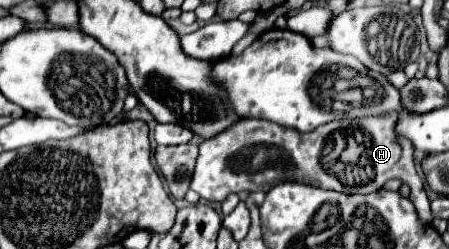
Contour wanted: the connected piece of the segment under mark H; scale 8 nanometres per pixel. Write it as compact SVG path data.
M397 112L379 114L379 116L363 116L363 118L341 118L329 124L317 126L311 132L293 132L293 128L277 128L277 124L265 124L265 120L237 120L225 132L219 132L213 138L207 138L199 144L199 158L195 166L195 174L191 180L191 190L195 190L205 202L223 202L229 194L241 192L269 192L273 186L283 182L301 182L325 190L337 190L345 194L371 194L391 178L399 178L411 186L411 200L417 208L421 220L431 222L429 198L423 188L423 180L417 176L413 162L413 144L409 138L395 132Z

